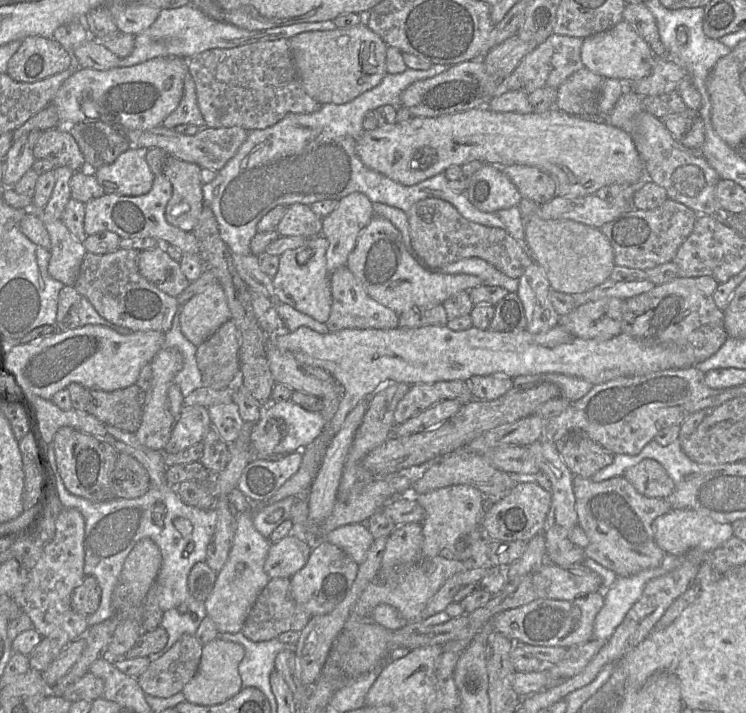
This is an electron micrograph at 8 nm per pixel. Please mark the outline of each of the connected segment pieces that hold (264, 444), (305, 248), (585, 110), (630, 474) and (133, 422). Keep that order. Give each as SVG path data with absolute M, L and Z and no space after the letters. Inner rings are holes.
M292 400L270 403L262 408L260 419L252 425L251 441L258 459L277 459L301 451L312 443L327 425L322 413L309 412Z
M322 234L308 238L301 247L279 256L279 268L273 277L275 294L280 303L286 303L320 323L328 320L332 304L326 261L328 246L329 242Z
M586 67L569 76L558 88L556 108L571 115L600 115L597 104L604 77Z
M644 459L623 475L639 492L649 498L669 498L675 485L663 466L653 459Z
M133 384L111 392L89 390L86 412L121 431L135 433L141 424L144 392Z

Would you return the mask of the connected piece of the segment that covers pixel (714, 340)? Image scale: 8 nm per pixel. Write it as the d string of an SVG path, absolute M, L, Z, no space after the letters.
M710 276L676 277L648 292L624 299L621 331L645 343L675 344L690 358L690 366L695 366L717 353L728 338L724 311L713 300L718 285Z

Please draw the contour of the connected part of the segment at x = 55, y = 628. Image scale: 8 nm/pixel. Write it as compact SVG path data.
M63 508L56 520L55 534L45 546L35 566L28 571L24 586L12 595L42 637L57 640L64 648L67 644L84 635L88 628L86 618L71 608L74 589L83 583L84 567L83 515L75 508Z

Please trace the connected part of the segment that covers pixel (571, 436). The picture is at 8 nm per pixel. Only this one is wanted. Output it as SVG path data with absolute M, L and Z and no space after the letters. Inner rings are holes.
M578 429L566 431L554 443L573 475L584 478L592 478L599 470L611 464L614 459L610 451Z

